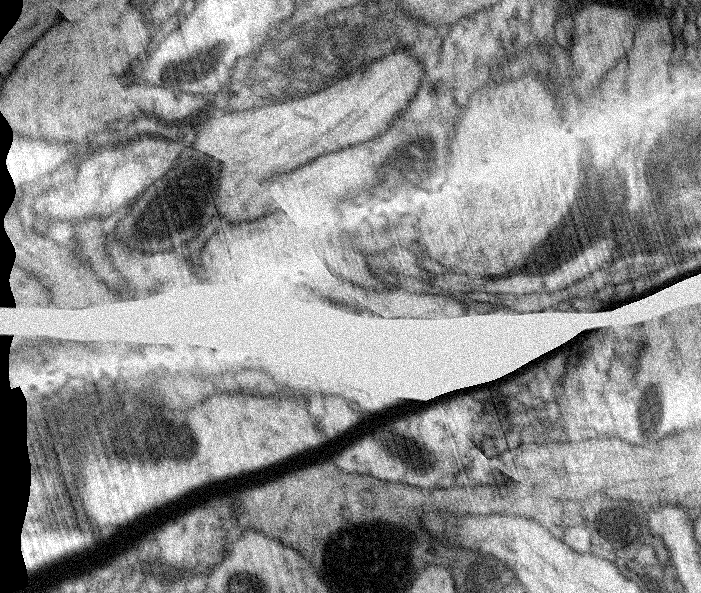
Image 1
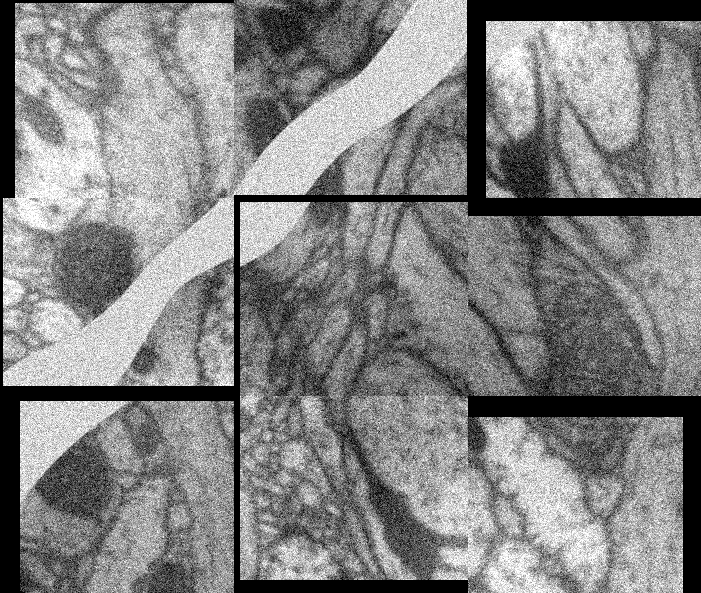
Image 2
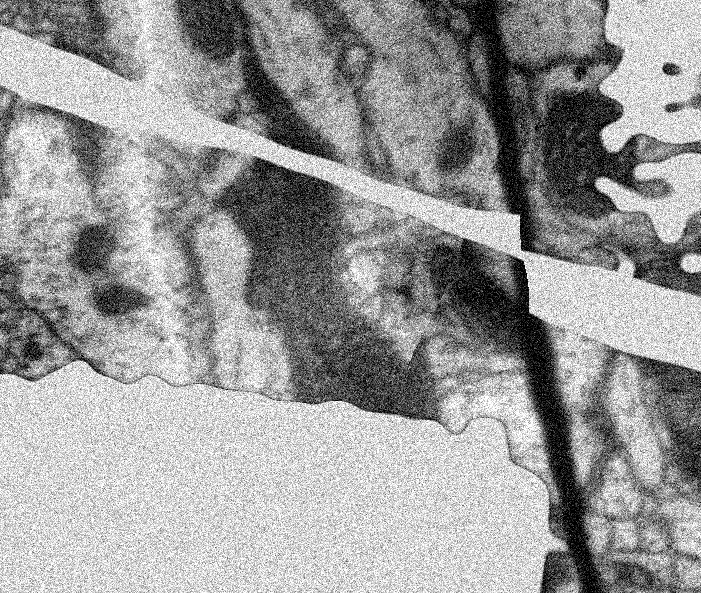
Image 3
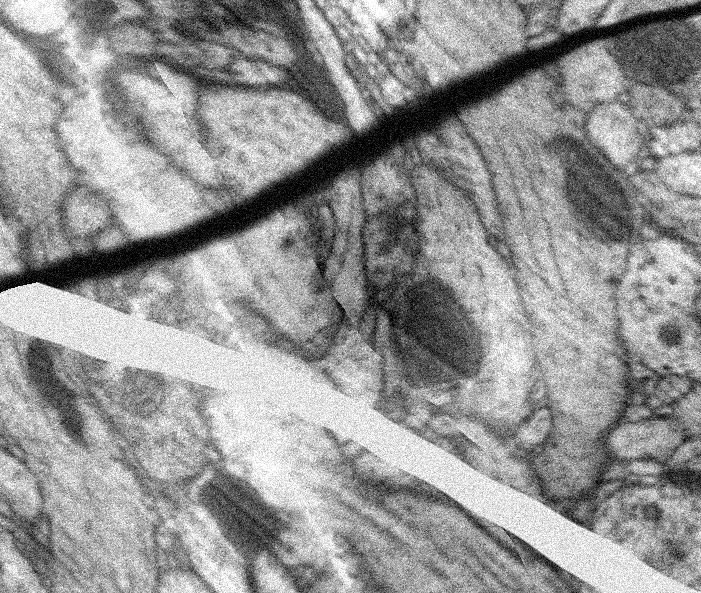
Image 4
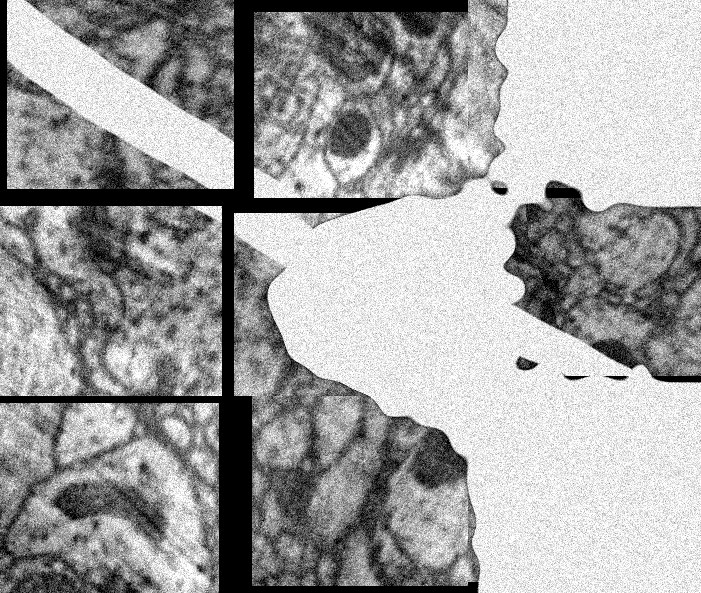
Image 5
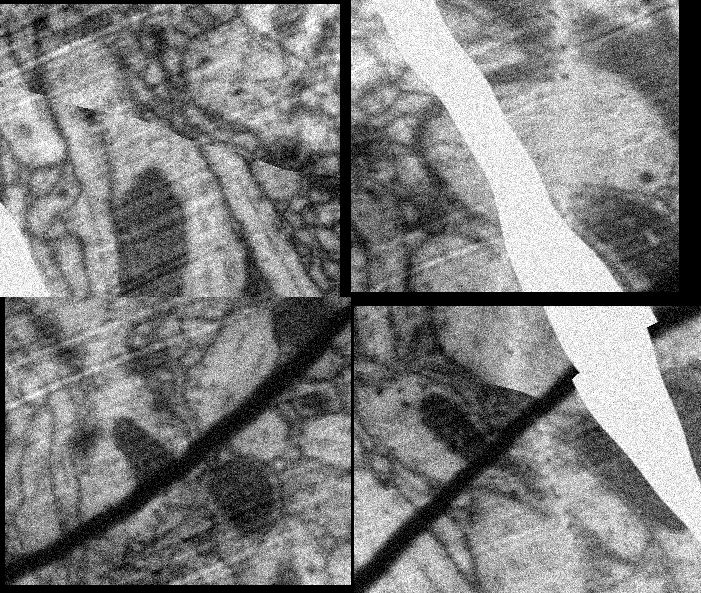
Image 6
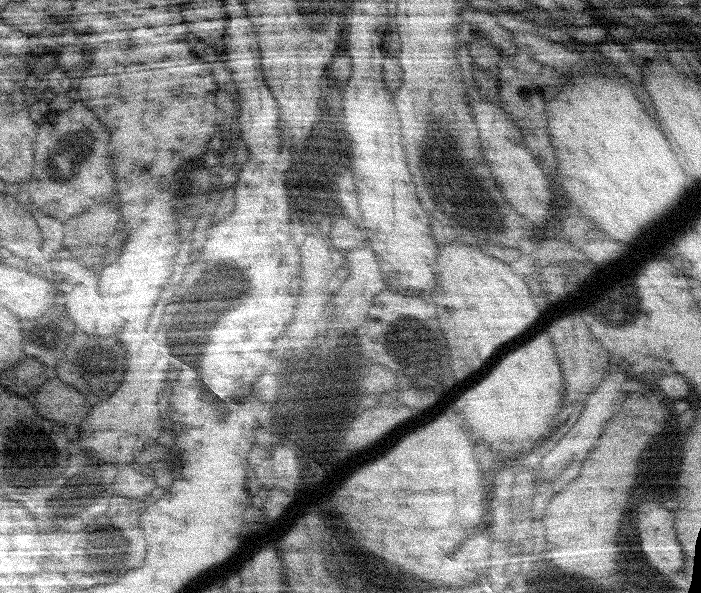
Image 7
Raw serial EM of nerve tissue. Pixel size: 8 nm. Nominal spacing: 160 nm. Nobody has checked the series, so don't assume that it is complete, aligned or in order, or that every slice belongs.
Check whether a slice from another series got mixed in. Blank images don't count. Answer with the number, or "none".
5

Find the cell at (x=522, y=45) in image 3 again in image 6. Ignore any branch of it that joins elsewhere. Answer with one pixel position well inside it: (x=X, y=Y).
(x=529, y=570)

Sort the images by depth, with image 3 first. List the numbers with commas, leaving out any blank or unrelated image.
3, 7, 6, 1, 2, 4

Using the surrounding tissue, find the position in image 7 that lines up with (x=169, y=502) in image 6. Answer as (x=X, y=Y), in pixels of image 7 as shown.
(x=173, y=253)

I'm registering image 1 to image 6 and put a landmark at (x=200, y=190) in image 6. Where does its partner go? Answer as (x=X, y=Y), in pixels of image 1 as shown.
(x=148, y=491)

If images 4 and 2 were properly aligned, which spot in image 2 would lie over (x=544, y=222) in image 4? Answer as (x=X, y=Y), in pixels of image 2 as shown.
(x=149, y=248)

